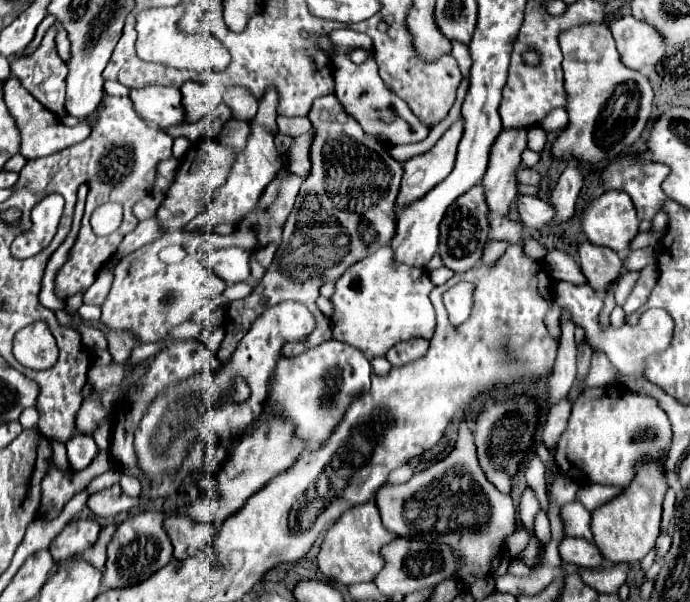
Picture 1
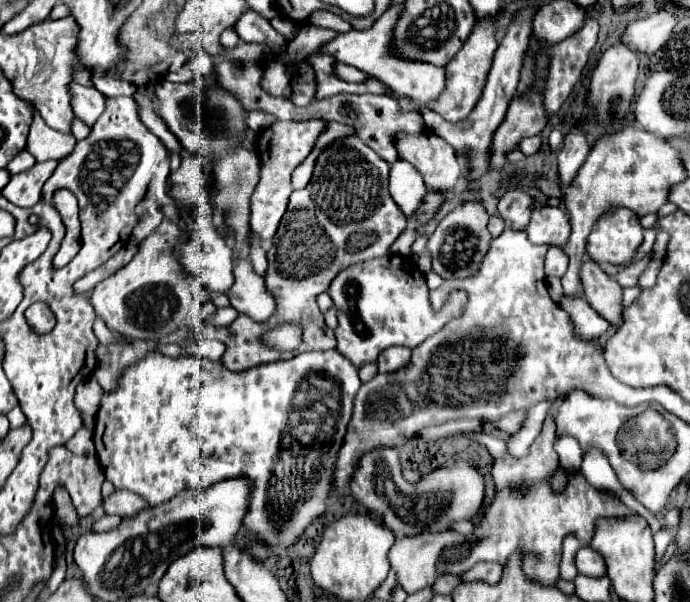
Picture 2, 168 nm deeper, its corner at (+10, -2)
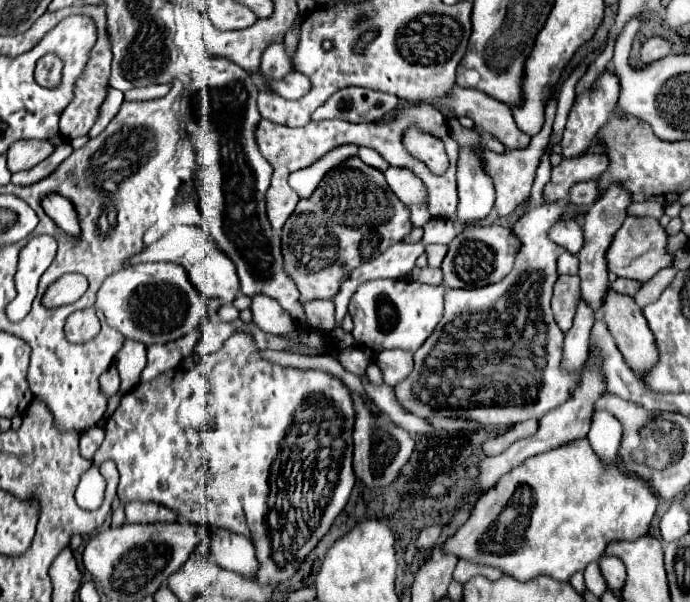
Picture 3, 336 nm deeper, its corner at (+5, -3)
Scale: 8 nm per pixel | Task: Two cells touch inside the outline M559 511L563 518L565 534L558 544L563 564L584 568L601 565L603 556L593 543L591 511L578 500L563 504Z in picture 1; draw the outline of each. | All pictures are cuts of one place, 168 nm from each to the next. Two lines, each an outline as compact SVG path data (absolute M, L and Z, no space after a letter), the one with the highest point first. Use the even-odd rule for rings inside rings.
M578 500L563 504L559 510L563 518L565 536L575 536L593 542L591 511Z
M563 536L558 544L563 564L574 564L584 568L599 566L603 556L595 543L575 536Z

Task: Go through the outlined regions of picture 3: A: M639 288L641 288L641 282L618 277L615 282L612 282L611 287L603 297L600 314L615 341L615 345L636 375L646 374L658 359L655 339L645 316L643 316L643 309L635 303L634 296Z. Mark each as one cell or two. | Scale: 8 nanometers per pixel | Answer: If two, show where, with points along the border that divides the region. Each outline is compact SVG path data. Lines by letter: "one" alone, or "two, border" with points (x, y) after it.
A: two, border (611, 286), (616, 292), (625, 293), (633, 297)

